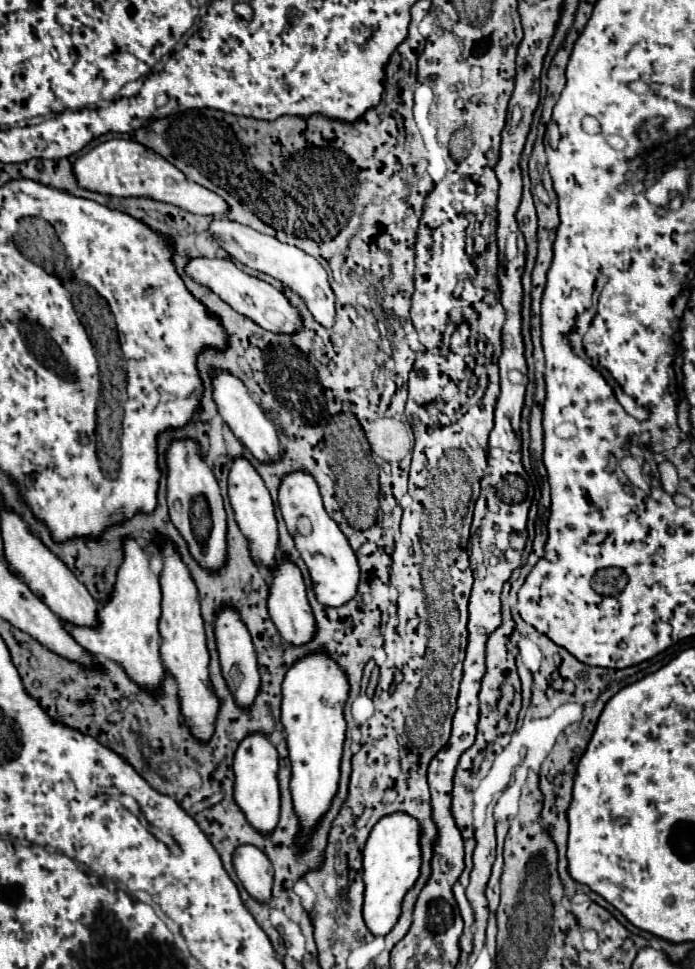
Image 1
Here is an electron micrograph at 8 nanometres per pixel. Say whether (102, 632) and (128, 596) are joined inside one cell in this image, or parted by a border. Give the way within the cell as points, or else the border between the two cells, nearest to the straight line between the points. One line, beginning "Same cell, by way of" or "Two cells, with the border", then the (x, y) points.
Same cell, by way of (115, 622)

